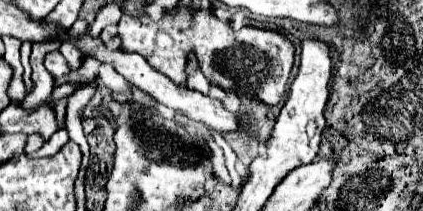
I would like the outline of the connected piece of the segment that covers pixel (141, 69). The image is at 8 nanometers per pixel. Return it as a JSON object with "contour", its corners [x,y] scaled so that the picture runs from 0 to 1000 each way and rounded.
{"contour":[[[213,166],[189,175],[189,185],[184,185],[184,223],[189,223],[189,242],[194,242],[203,270],[208,270],[208,261],[222,261],[222,270],[236,280],[241,299],[270,299],[270,327],[274,327],[298,384],[317,393],[326,422],[350,431],[374,488],[388,488],[388,498],[397,498],[397,507],[407,507],[407,517],[416,517],[416,526],[430,526],[430,536],[444,545],[449,564],[478,573],[478,583],[487,583],[492,602],[511,611],[515,630],[553,630],[553,621],[567,621],[572,583],[567,583],[567,555],[563,555],[558,536],[530,517],[530,498],[525,498],[520,479],[511,479],[511,469],[496,469],[496,460],[478,450],[478,441],[449,431],[449,422],[440,422],[440,412],[421,412],[421,403],[416,403],[411,384],[402,384],[392,355],[383,355],[378,336],[359,327],[359,318],[350,308],[350,289],[345,289],[336,261],[322,261],[322,251],[288,251],[288,242],[260,242],[260,232],[251,232],[251,223],[241,213],[236,185],[217,185]]]}

